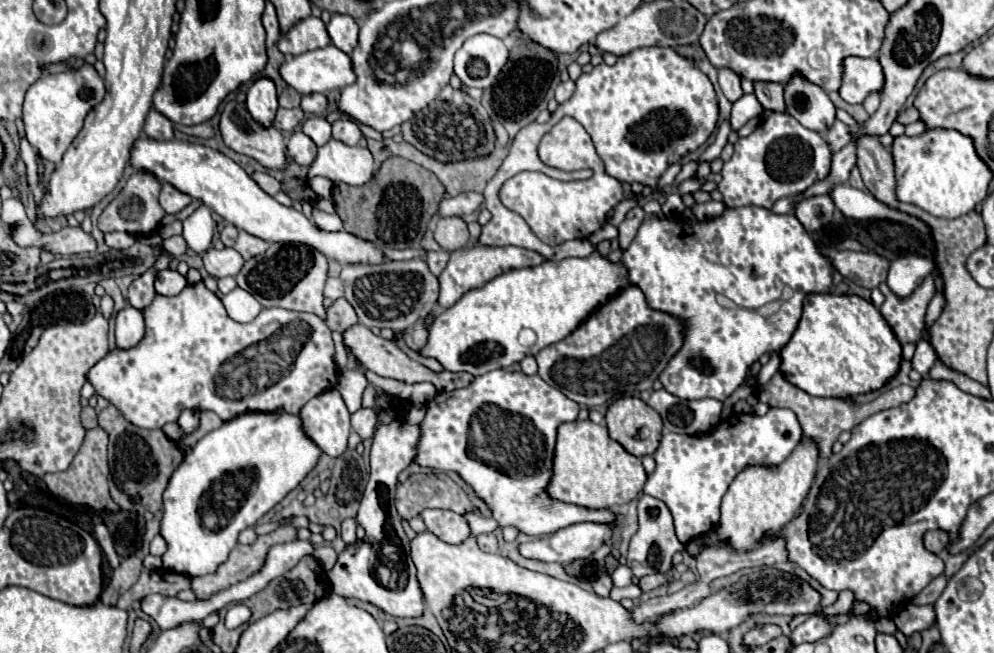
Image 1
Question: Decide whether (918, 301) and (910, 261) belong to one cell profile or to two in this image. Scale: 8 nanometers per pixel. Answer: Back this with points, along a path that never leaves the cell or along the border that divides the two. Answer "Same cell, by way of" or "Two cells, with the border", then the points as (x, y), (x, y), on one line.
Two cells, with the border (886, 282), (894, 295), (897, 295), (900, 299), (906, 299), (931, 274), (934, 274)

